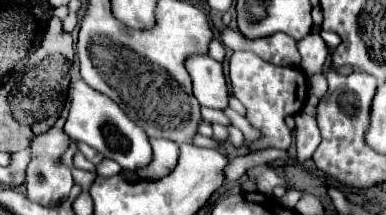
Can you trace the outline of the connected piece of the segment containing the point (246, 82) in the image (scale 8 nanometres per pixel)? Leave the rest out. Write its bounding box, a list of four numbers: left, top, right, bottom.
[230,52,306,150]

